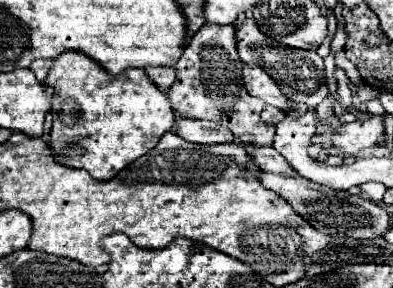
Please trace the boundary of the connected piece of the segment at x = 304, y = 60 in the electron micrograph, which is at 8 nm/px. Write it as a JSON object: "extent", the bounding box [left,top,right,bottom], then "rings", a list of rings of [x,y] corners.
{"extent":[236,19,328,109],"rings":[[[246,19],[242,25],[236,27],[236,41],[238,41],[240,59],[248,65],[258,65],[266,73],[270,73],[270,77],[274,77],[274,81],[278,83],[282,93],[286,93],[286,97],[290,97],[290,101],[298,101],[298,103],[304,103],[304,105],[316,109],[326,99],[326,95],[328,95],[326,71],[324,71],[322,57],[316,51],[290,49],[286,45],[278,45],[276,41],[270,41],[270,37],[266,37],[258,29],[254,19]]]}

